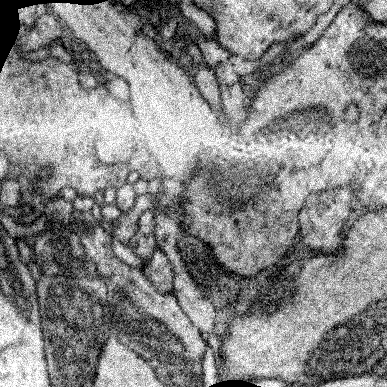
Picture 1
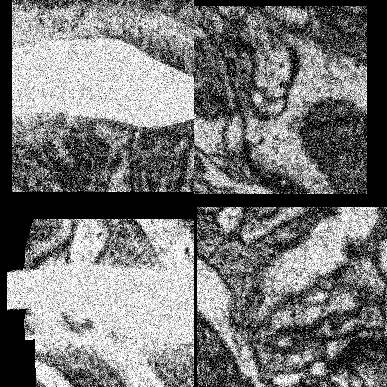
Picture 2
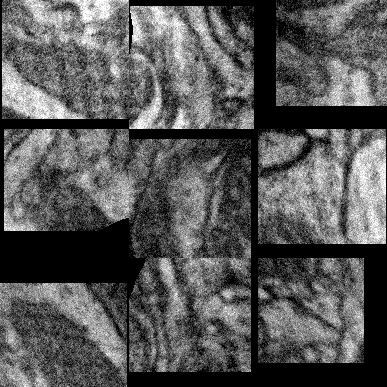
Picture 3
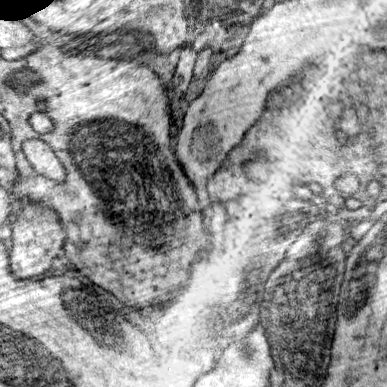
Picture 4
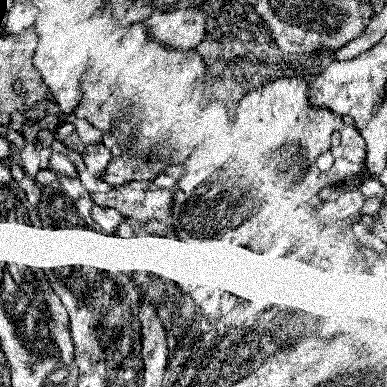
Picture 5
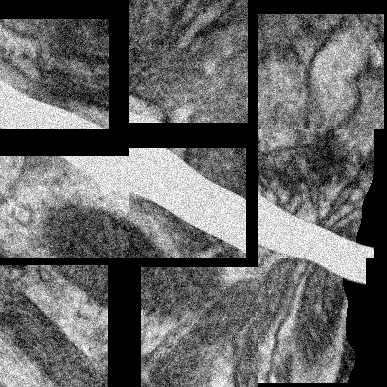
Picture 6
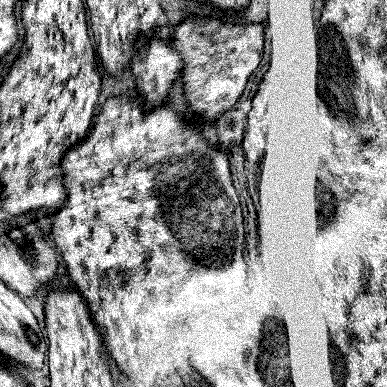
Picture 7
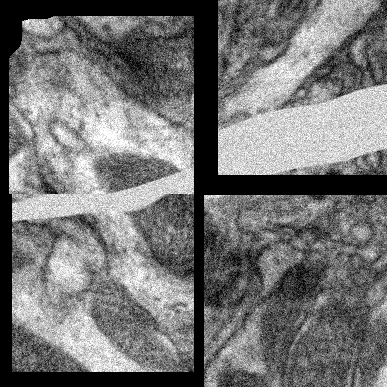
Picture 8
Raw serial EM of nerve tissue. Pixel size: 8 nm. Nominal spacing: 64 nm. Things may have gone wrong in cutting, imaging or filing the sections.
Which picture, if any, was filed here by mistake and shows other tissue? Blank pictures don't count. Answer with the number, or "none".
7

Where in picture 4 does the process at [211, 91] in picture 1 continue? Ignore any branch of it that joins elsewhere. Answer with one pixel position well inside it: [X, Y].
[202, 67]

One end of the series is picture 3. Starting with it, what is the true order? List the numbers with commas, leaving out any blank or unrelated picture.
3, 5, 6, 2, 8, 4, 1

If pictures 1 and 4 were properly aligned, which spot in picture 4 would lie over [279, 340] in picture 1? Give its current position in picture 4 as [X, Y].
[92, 359]

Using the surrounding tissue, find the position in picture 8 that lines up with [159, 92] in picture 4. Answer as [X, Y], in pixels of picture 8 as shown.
[168, 132]

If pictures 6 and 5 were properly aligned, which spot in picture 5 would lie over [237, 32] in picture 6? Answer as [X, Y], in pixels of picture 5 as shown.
[168, 22]

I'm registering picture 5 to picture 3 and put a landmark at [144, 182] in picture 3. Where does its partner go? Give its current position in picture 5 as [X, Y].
[134, 318]

